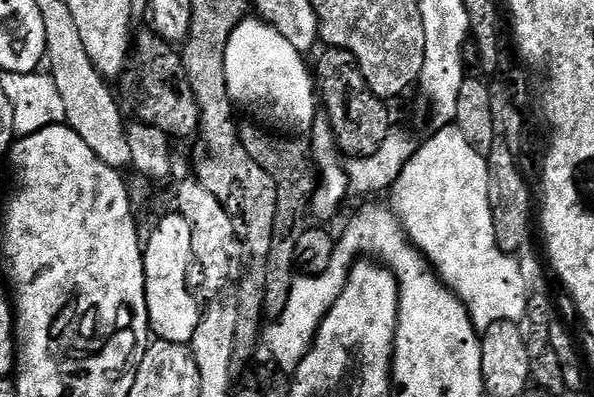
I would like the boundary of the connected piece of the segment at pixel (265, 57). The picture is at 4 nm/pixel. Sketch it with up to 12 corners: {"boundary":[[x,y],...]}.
{"boundary":[[265,21],[226,43],[233,106],[307,134],[318,89],[302,54]]}

